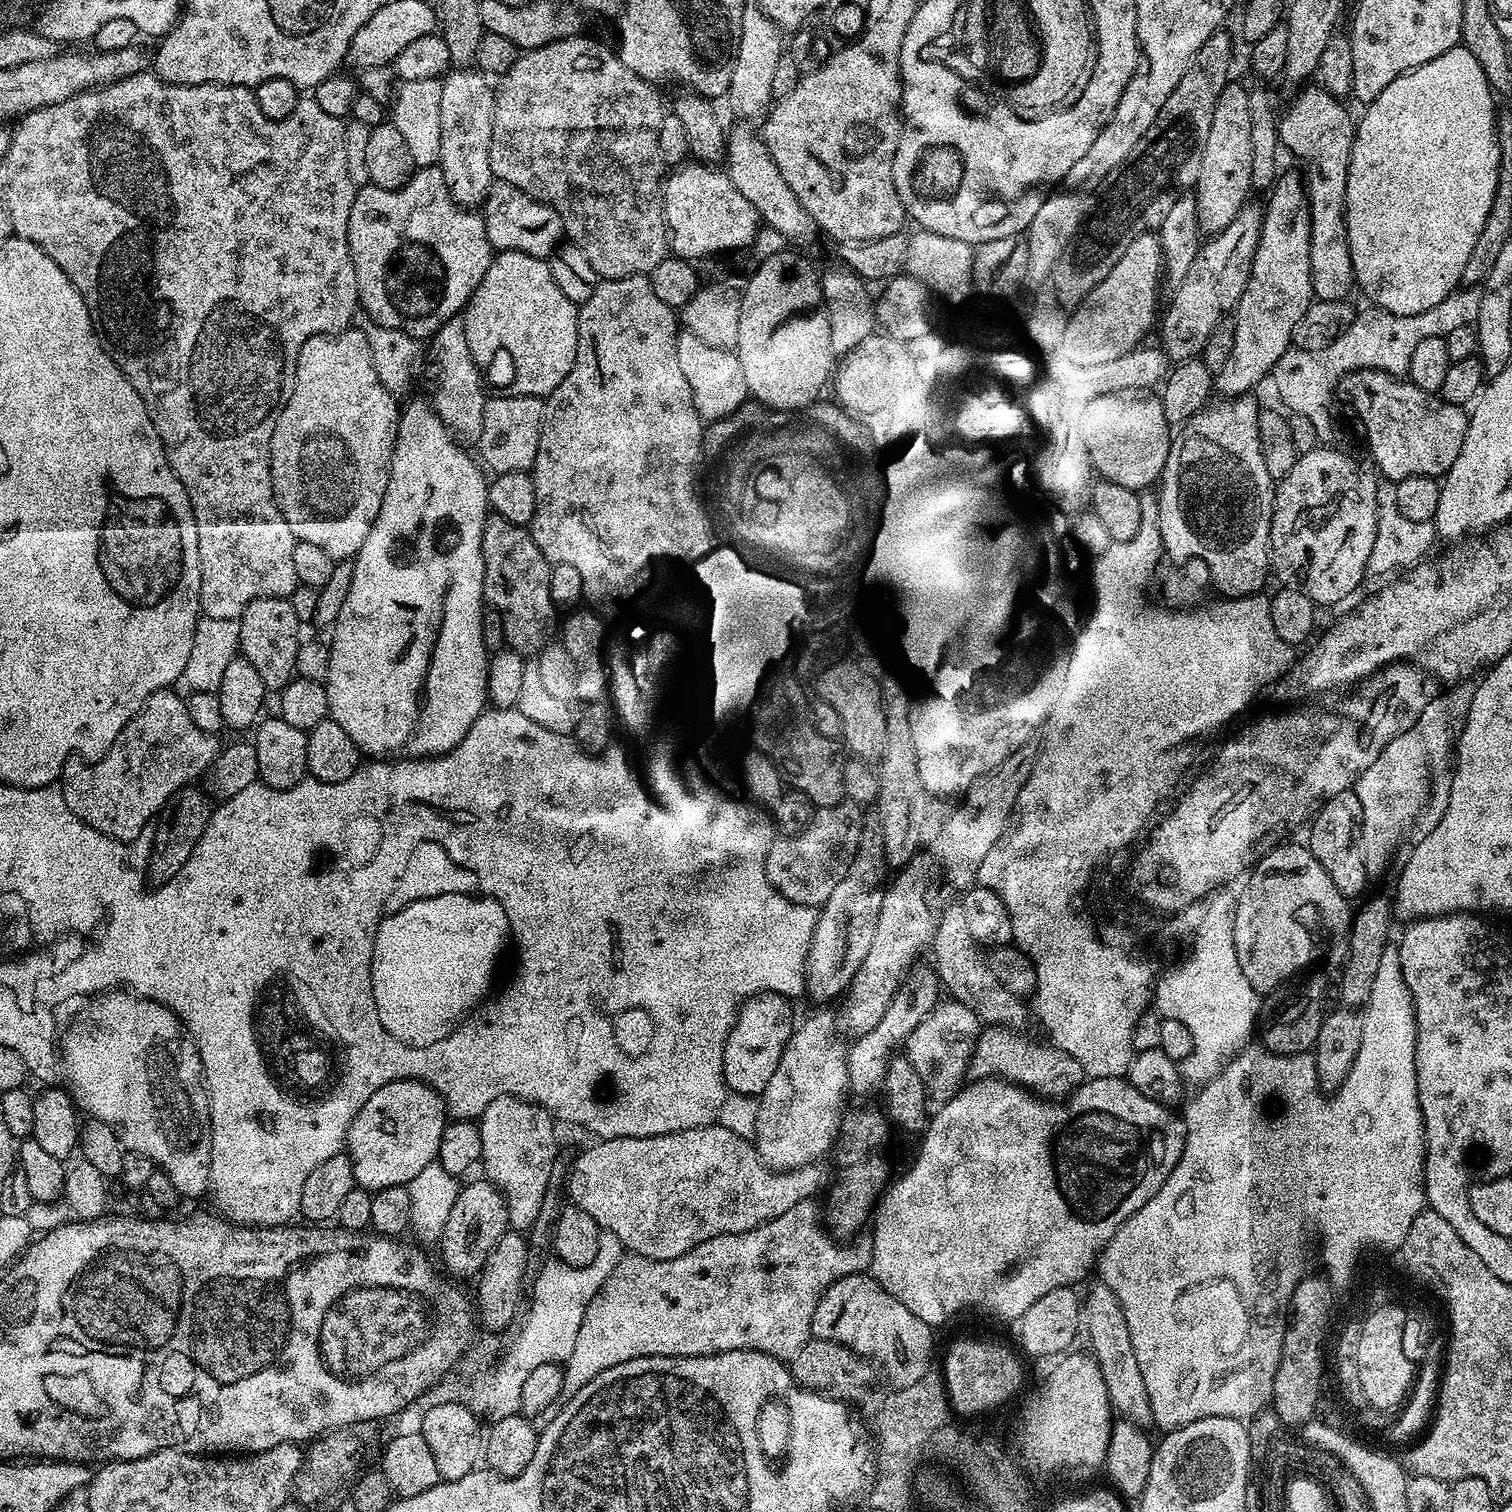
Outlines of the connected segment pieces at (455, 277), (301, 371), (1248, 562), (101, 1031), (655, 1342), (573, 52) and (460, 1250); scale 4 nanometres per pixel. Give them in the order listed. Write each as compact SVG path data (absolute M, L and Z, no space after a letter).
M438 166L421 167L413 171L412 176L401 186L394 190L379 188L377 184L368 182L357 187L356 197L350 206L350 218L348 219L348 245L352 255L354 266L354 278L356 279L356 294L359 307L375 324L390 326L394 330L402 330L406 334L417 338L431 338L438 329L450 318L461 315L468 306L468 300L474 294L478 282L486 278L486 270L490 270L490 262L494 255L494 249L490 238L486 234L484 217L479 211L465 210L454 202L450 190L446 186L446 178L442 178L442 170Z
M349 326L345 328L344 331L336 333L335 336L311 336L310 339L302 346L302 350L298 354L298 362L296 363L296 381L294 382L294 390L290 394L290 398L286 402L286 406L282 410L282 414L278 418L278 422L274 426L274 434L272 435L272 441L270 442L270 470L272 471L272 489L274 490L274 498L276 499L278 510L282 510L282 518L286 518L286 522L290 522L290 530L294 535L296 535L297 540L301 540L302 542L311 542L313 546L318 546L322 550L326 550L326 554L330 554L330 558L337 562L348 562L355 557L356 551L358 551L362 546L362 542L366 542L366 534L370 534L374 518L378 518L378 510L382 506L382 498L386 494L388 471L392 465L392 451L396 445L396 431L398 430L400 414L401 409L398 407L397 397L391 396L386 390L386 386L382 386L382 382L374 370L374 362L370 358L370 342L366 342L366 334L362 334L359 328Z
M1251 395L1237 396L1235 398L1224 398L1219 401L1221 404L1216 404L1217 402L1209 403L1208 407L1202 409L1202 411L1197 414L1197 416L1195 416L1194 418L1190 418L1187 424L1183 425L1183 427L1181 427L1179 431L1175 433L1172 445L1170 446L1170 454L1166 458L1164 475L1161 476L1158 481L1158 495L1160 497L1160 509L1158 510L1158 518L1160 519L1160 537L1162 538L1162 542L1164 543L1162 549L1163 555L1167 557L1167 559L1169 556L1169 558L1172 559L1174 563L1176 563L1173 565L1176 566L1187 565L1184 564L1187 562L1187 560L1196 560L1192 562L1199 562L1202 565L1207 579L1210 581L1210 584L1213 584L1213 586L1221 592L1219 595L1224 598L1235 598L1237 596L1255 596L1261 591L1261 589L1263 589L1260 587L1262 587L1263 584L1267 582L1268 576L1270 580L1270 549L1272 547L1272 507L1274 506L1274 502L1276 501L1276 484L1272 479L1270 470L1266 470L1266 458L1262 458L1262 442L1260 441L1260 435L1258 434L1258 420L1260 418L1262 408L1261 405L1256 405L1255 402L1252 401L1252 399L1253 397Z
M109 990L89 999L85 1004L88 1005L69 1022L68 1029L65 1032L63 1029L58 1040L58 1068L62 1073L62 1080L64 1076L65 1082L63 1081L63 1083L66 1085L68 1095L72 1098L72 1103L85 1117L106 1122L106 1126L110 1126L110 1130L114 1130L114 1134L118 1134L120 1145L124 1149L138 1154L146 1154L146 1158L150 1158L153 1165L168 1175L170 1182L174 1182L174 1186L180 1192L181 1197L200 1196L203 1192L205 1195L209 1191L208 1179L210 1178L210 1154L212 1153L212 1127L210 1126L210 1110L208 1109L208 1092L202 1083L200 1055L195 1050L189 1051L188 1049L188 1053L184 1049L183 1042L176 1037L178 1021L175 1012L171 1008L162 1006L157 1000L137 998L127 990Z
M815 1199L803 1200L790 1206L790 1210L786 1210L784 1214L778 1214L776 1218L754 1230L746 1230L738 1234L727 1232L718 1238L710 1238L678 1258L651 1260L645 1256L624 1254L620 1261L615 1261L612 1264L612 1273L606 1278L606 1282L600 1287L598 1294L590 1302L590 1306L586 1306L586 1318L582 1318L582 1330L578 1330L578 1339L574 1342L574 1353L600 1352L600 1362L598 1362L600 1368L618 1366L622 1362L633 1360L635 1356L713 1356L719 1352L729 1352L730 1350L765 1352L782 1361L790 1362L798 1354L798 1350L802 1350L802 1346L806 1346L806 1342L813 1339L814 1310L825 1290L844 1276L867 1273L872 1263L871 1239L849 1239L847 1242L841 1242L839 1239L833 1238L822 1223L822 1212L821 1209L820 1212L816 1209L816 1203Z
M573 34L562 40L552 40L541 48L529 48L517 55L514 66L505 76L499 77L494 91L494 130L490 138L490 170L501 184L509 184L522 190L530 198L550 206L562 218L565 237L590 258L590 266L606 280L621 280L631 276L648 276L658 266L658 262L668 259L670 241L668 223L664 220L664 190L666 165L658 150L658 130L662 130L662 118L666 114L666 104L660 101L655 83L643 80L626 62L622 62L615 51L604 44L591 40L588 36Z
M479 1178L473 1184L465 1183L461 1187L458 1198L450 1210L450 1218L446 1218L446 1226L438 1241L440 1260L444 1263L443 1271L449 1277L479 1277L486 1258L490 1258L490 1250L498 1246L498 1238L509 1231L510 1221L504 1196L496 1185L487 1178Z

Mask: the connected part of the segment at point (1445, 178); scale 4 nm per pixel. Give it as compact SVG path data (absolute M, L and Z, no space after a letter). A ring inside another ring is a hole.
M1457 46L1446 50L1446 54L1438 54L1438 58L1430 58L1422 66L1394 78L1378 98L1363 109L1364 117L1359 117L1356 124L1356 137L1352 143L1348 181L1346 182L1346 198L1344 199L1344 217L1348 227L1348 245L1350 260L1354 266L1356 284L1372 299L1371 303L1381 312L1413 316L1422 314L1422 310L1430 310L1430 306L1438 306L1448 295L1461 287L1466 262L1470 262L1470 253L1474 251L1474 242L1478 242L1478 234L1486 226L1486 218L1490 214L1490 204L1494 202L1494 190L1500 181L1500 133L1498 131L1498 111L1492 101L1494 91L1488 84L1482 66L1470 50Z

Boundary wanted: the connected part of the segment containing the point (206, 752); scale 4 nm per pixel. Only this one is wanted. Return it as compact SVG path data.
M163 688L146 698L140 713L120 731L118 738L114 738L114 746L106 750L101 760L88 763L76 758L69 759L64 765L58 787L66 798L66 806L70 806L72 813L82 823L115 840L136 840L142 826L153 823L159 817L160 809L173 794L207 773L221 750L222 744L218 741L216 736L208 736L198 730L194 722L190 722L185 697Z

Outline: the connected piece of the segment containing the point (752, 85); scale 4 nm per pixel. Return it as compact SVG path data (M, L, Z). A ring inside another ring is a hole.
M759 6L745 7L742 14L742 34L738 42L738 50L736 51L736 61L734 62L734 74L730 78L730 86L726 93L726 101L732 107L734 115L740 119L740 122L748 122L744 120L763 121L768 115L774 104L772 87L774 86L774 70L778 66L778 58L782 55L780 48L781 29L776 27L776 23L770 18L766 18L766 14Z

